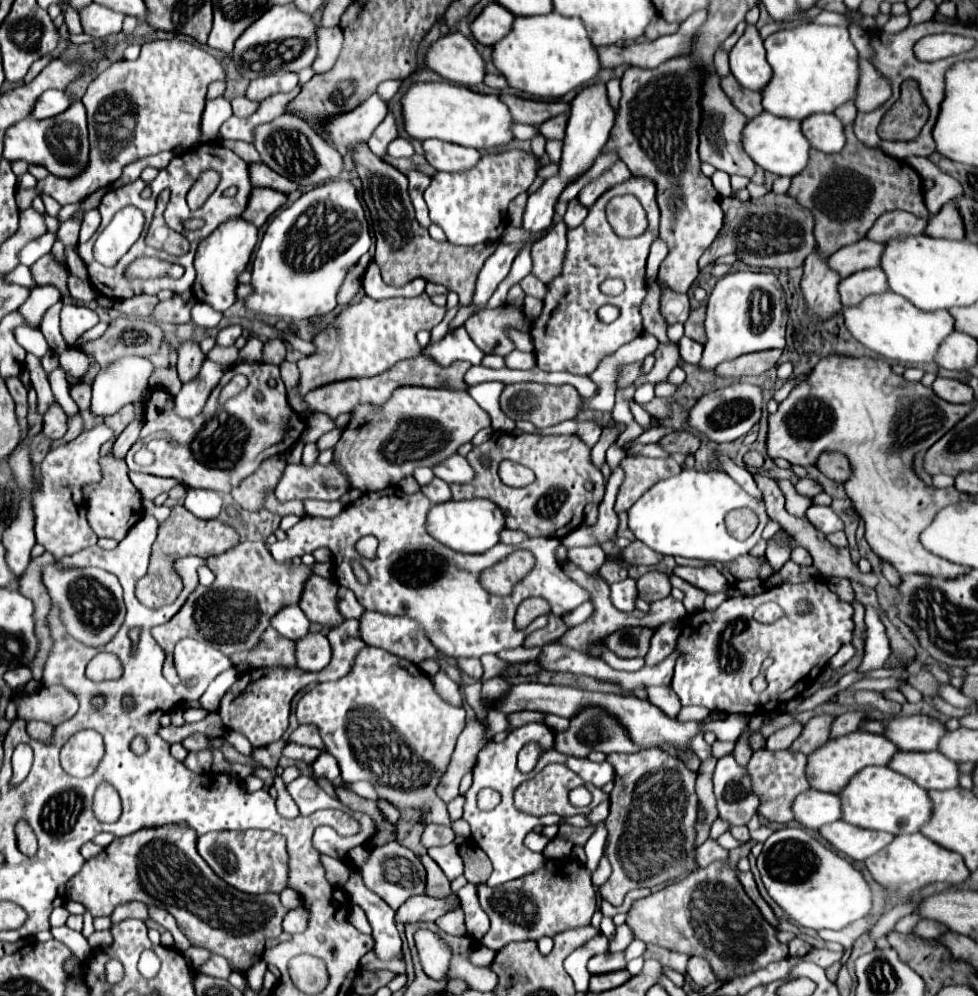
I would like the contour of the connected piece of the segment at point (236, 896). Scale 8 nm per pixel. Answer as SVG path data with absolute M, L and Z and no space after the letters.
M184 822L154 826L138 830L124 838L116 838L104 852L86 860L82 870L68 882L66 894L70 900L84 904L92 916L110 916L118 904L132 900L156 904L176 918L178 928L186 934L192 946L204 946L212 950L212 954L232 960L240 970L248 970L254 962L262 960L266 938L278 938L282 934L280 924L288 908L282 906L280 894L246 894L222 882L222 878L218 878L198 854L196 838L196 832Z

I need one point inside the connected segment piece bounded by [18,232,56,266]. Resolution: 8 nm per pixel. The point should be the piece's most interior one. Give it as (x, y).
(42, 245)

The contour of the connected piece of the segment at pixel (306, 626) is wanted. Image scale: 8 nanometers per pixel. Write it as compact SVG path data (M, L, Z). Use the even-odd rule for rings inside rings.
M298 604L284 606L278 614L274 614L270 624L284 638L290 638L290 640L298 640L298 638L302 638L302 634L306 634L310 630L310 620L304 616L304 612L300 610Z

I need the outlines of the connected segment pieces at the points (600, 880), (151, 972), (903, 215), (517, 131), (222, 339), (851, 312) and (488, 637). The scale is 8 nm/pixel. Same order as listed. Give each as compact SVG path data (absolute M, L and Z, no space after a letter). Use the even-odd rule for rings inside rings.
M604 854L602 860L600 860L600 864L598 864L598 868L596 868L596 872L592 874L592 884L596 887L602 886L608 880L610 872L612 872L612 868L610 868L610 862L608 862L608 858Z
M145 950L140 956L138 970L143 977L150 979L158 973L160 965L161 962L155 952L153 950Z
M894 210L886 212L876 220L876 224L868 232L868 238L876 242L888 242L890 238L896 236L906 238L910 234L922 234L926 230L926 224L928 224L926 218L918 218L904 210Z
M514 123L513 134L515 138L521 140L532 140L536 134L539 134L538 127L520 123Z
M240 324L222 328L222 330L218 332L218 344L220 344L220 346L232 346L240 334L242 334L242 326L240 326Z
M894 292L870 294L858 306L844 308L842 316L848 332L860 344L888 360L898 360L904 364L934 362L934 350L938 350L942 338L954 330L954 318L946 310L920 310Z
M398 488L368 492L350 502L334 518L300 518L296 526L286 530L284 540L276 540L272 544L272 556L278 562L284 562L292 560L294 556L310 554L320 546L328 548L334 556L334 576L338 584L350 588L366 610L390 616L408 616L416 620L424 628L432 644L450 658L480 658L482 654L496 654L506 648L522 646L524 638L530 632L548 624L548 614L544 614L534 618L530 626L522 630L514 626L512 606L518 606L526 598L544 598L550 604L550 612L554 616L564 616L566 612L572 612L576 606L588 600L586 590L574 584L556 562L554 550L560 544L556 538L526 538L522 542L522 548L534 552L534 570L522 582L518 582L510 596L502 598L488 594L478 582L480 572L496 564L496 560L506 558L506 554L514 552L516 548L498 542L482 554L462 554L450 550L444 544L436 542L424 528L430 506L432 502L422 492L416 492L412 496L400 492ZM364 534L374 534L378 538L374 560L368 560L356 552L356 542ZM352 558L360 560L368 570L372 578L368 586L362 586L356 580L350 568Z

